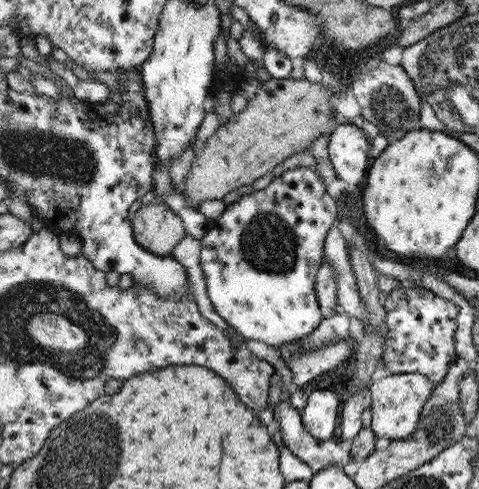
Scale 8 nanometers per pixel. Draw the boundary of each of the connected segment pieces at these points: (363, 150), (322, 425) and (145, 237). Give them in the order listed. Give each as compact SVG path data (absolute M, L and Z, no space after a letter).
M351 122L339 124L336 129L329 132L328 150L330 162L333 164L338 179L342 179L348 184L362 187L364 179L368 174L368 153L371 144L368 143L368 136L359 125Z
M316 390L310 394L308 404L301 409L303 423L316 440L325 441L338 426L340 400L330 390Z
M164 203L142 205L133 218L136 241L152 253L169 255L187 232L180 217Z

